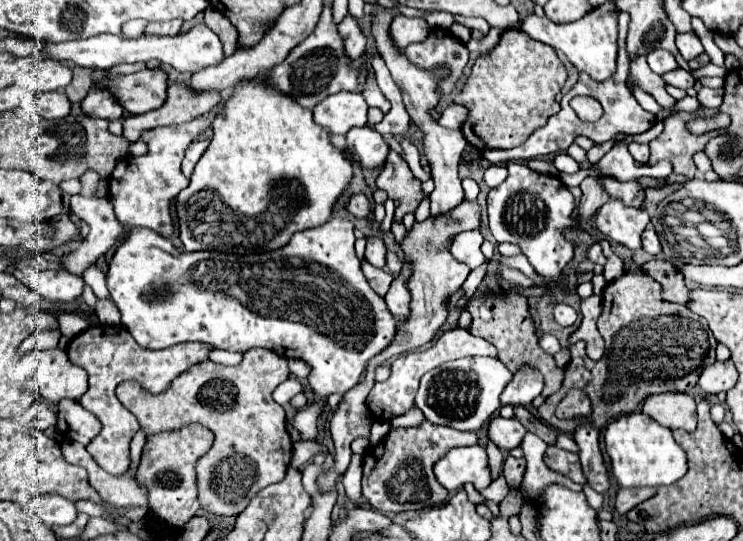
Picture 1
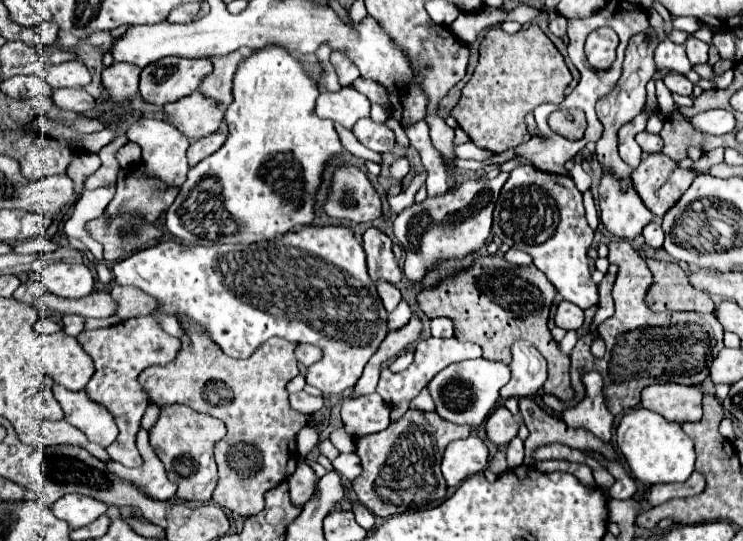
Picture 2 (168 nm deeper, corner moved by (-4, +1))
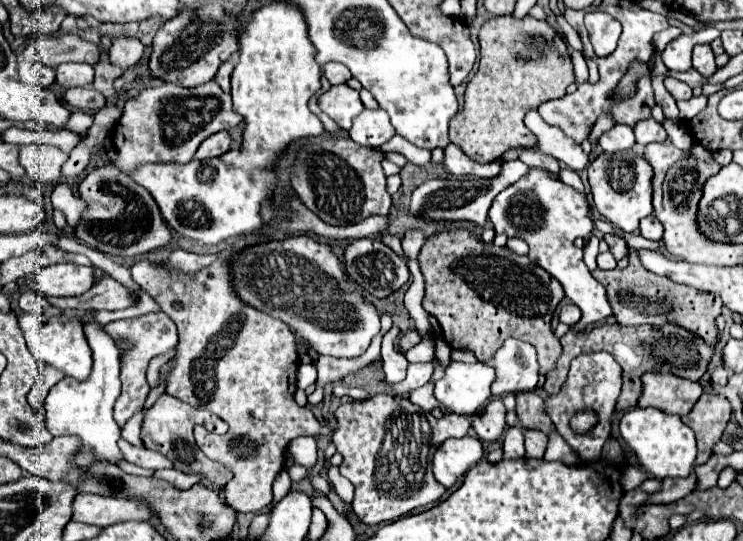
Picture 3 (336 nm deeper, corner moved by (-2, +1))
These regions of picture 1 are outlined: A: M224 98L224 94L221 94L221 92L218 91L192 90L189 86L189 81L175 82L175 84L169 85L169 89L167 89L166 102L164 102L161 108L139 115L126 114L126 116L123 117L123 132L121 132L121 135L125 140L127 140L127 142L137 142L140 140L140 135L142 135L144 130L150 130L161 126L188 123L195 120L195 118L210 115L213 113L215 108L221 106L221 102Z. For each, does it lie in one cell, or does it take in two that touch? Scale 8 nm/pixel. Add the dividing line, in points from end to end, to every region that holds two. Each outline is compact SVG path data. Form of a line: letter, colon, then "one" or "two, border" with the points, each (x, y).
A: one

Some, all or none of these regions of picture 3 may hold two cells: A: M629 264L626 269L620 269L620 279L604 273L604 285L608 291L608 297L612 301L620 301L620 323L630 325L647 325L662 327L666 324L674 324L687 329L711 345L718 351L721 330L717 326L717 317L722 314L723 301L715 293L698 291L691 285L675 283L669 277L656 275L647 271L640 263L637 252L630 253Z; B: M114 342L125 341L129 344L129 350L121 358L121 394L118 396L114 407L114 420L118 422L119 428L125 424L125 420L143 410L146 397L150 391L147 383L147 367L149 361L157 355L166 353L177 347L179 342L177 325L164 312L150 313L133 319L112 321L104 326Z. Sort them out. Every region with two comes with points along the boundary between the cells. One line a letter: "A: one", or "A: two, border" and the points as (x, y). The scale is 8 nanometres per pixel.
A: one
B: one

